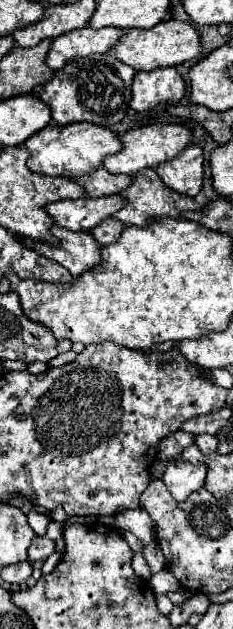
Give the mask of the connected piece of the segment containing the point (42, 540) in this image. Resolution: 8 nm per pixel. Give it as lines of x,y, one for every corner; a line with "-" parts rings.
36,536
32,540
32,546
28,548
28,560
30,562
46,560
52,552
54,552
54,540
50,540
48,536

